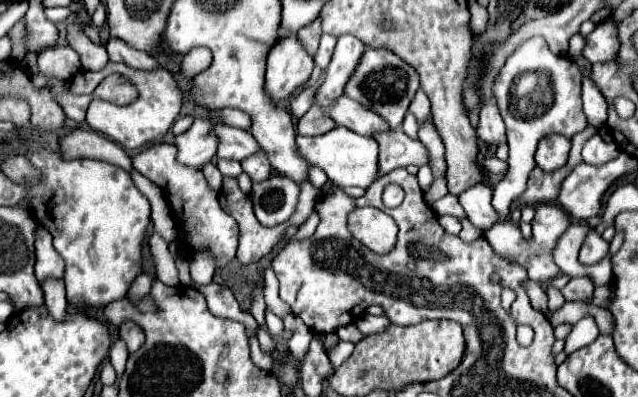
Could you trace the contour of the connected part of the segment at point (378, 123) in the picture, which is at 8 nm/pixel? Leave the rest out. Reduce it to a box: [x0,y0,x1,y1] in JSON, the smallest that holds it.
[325,95,389,137]

